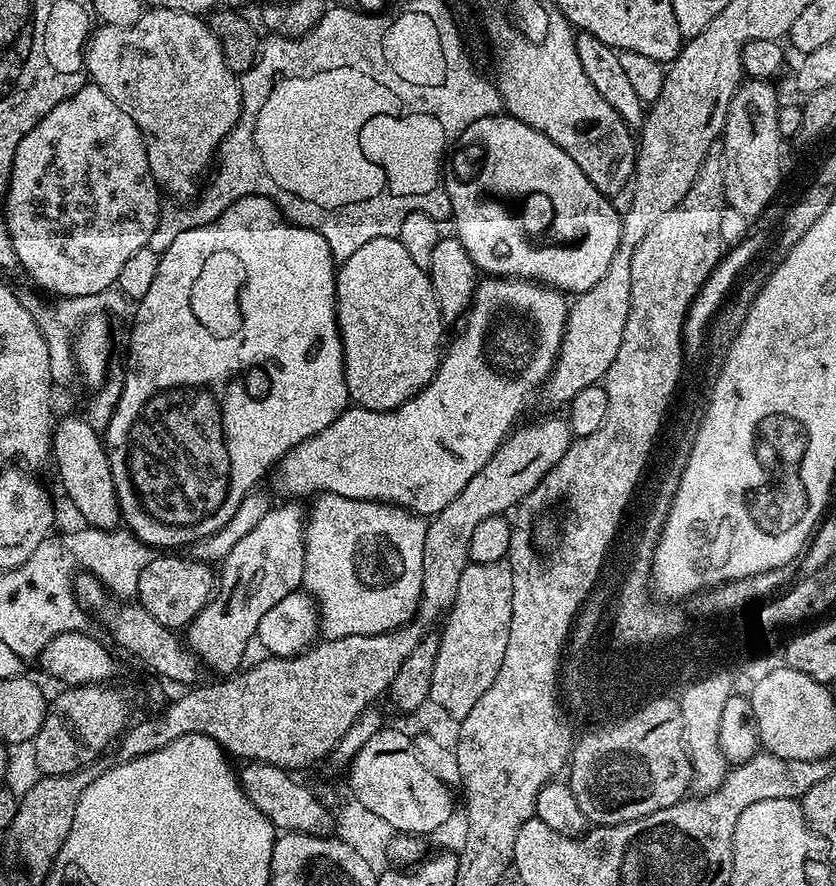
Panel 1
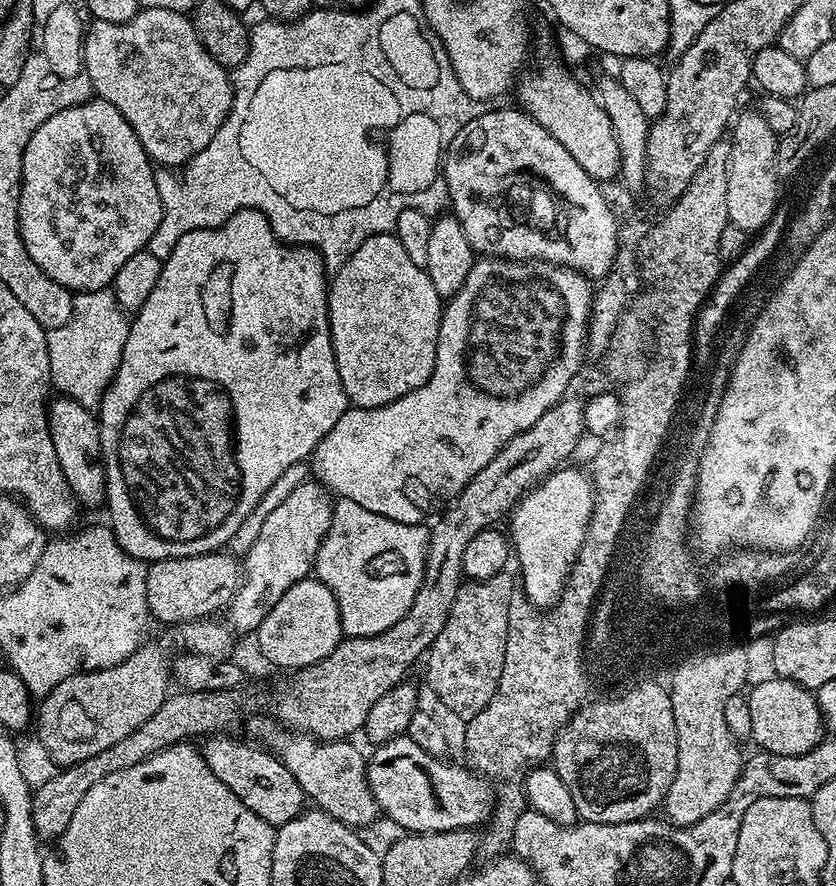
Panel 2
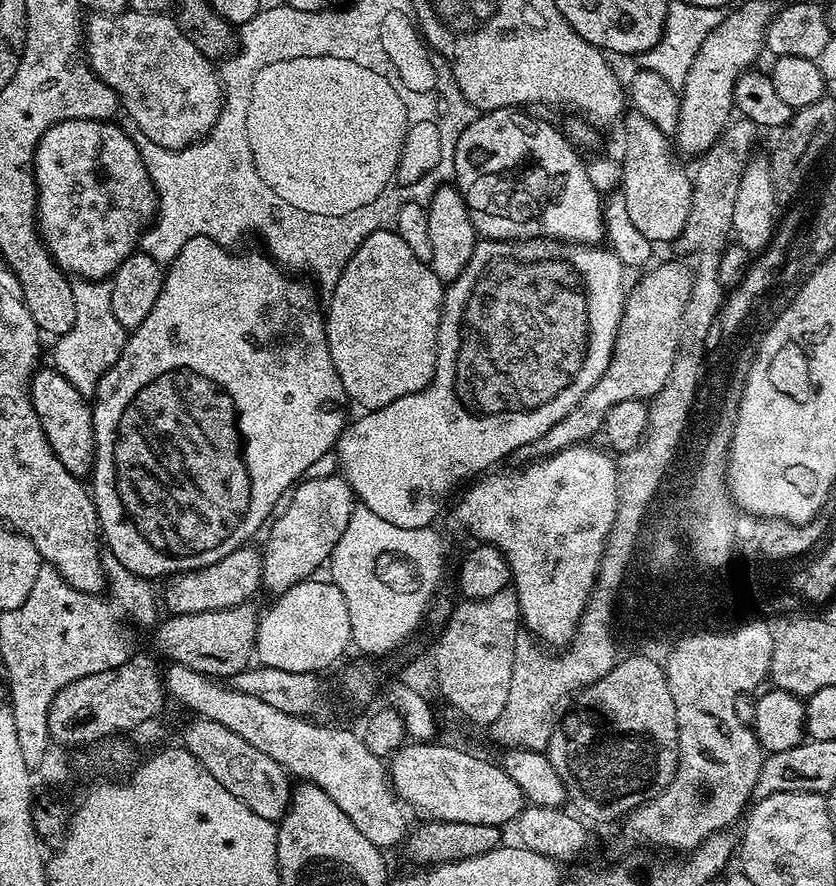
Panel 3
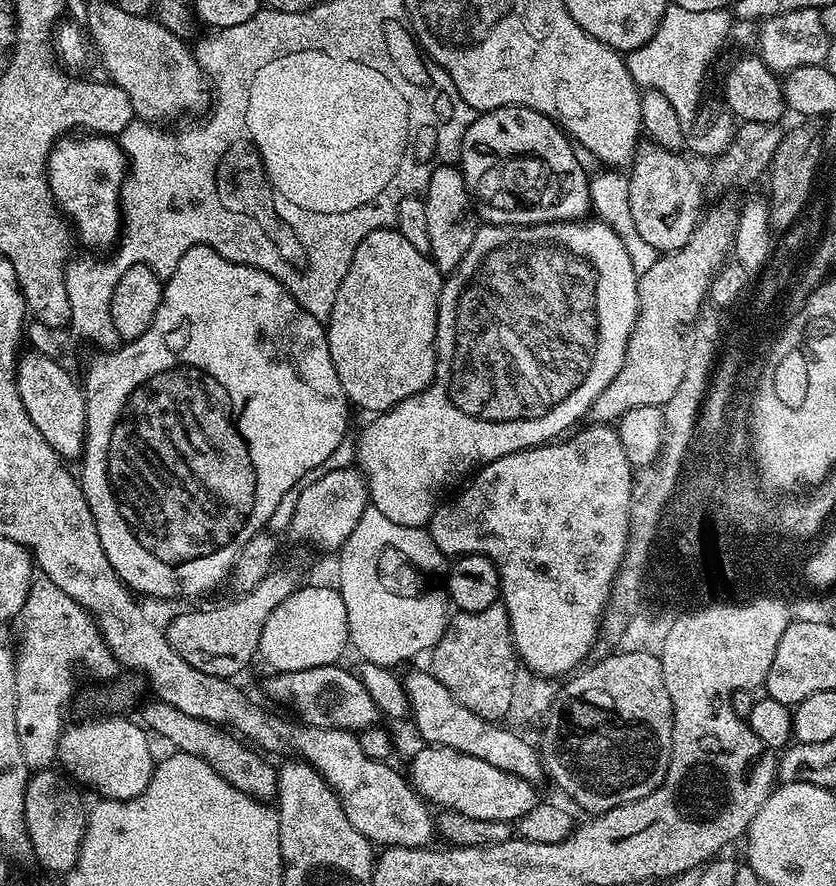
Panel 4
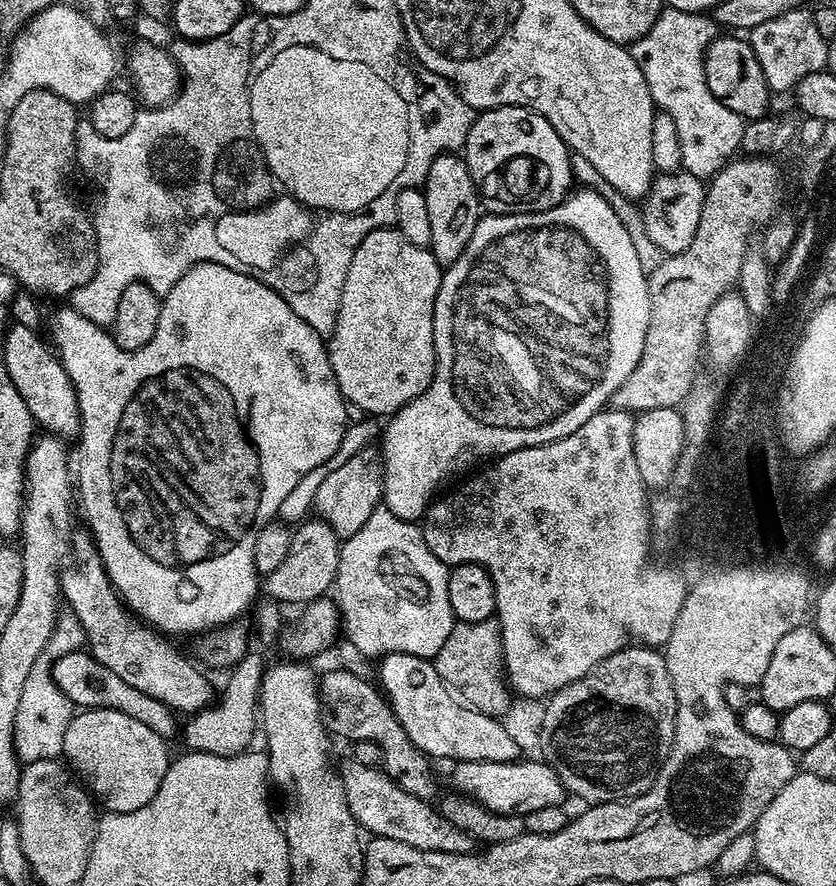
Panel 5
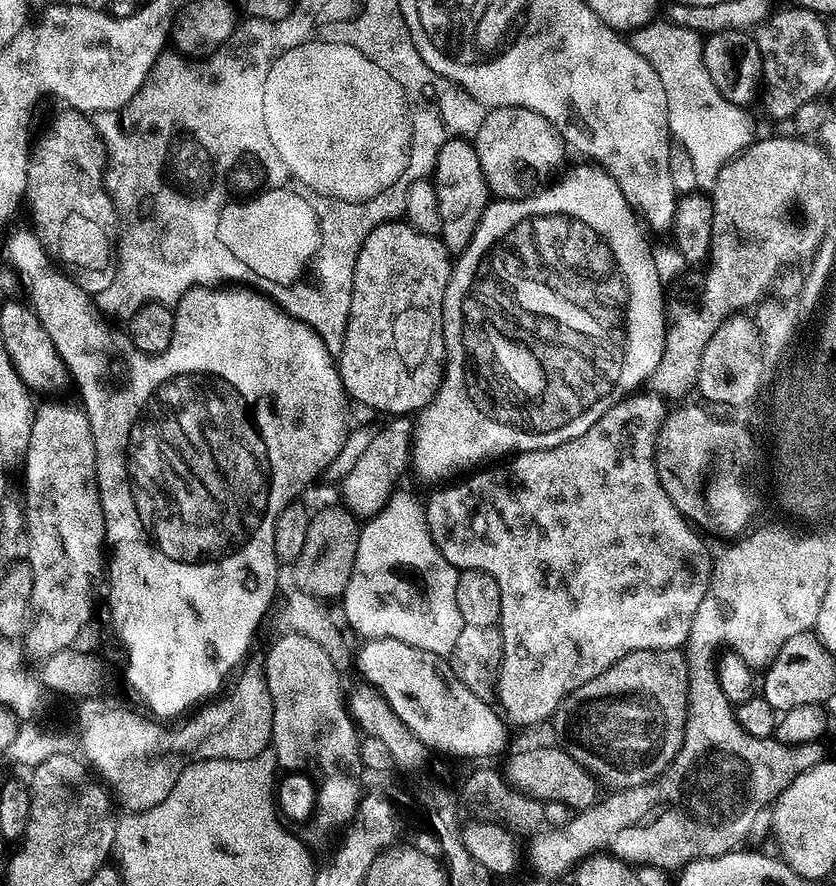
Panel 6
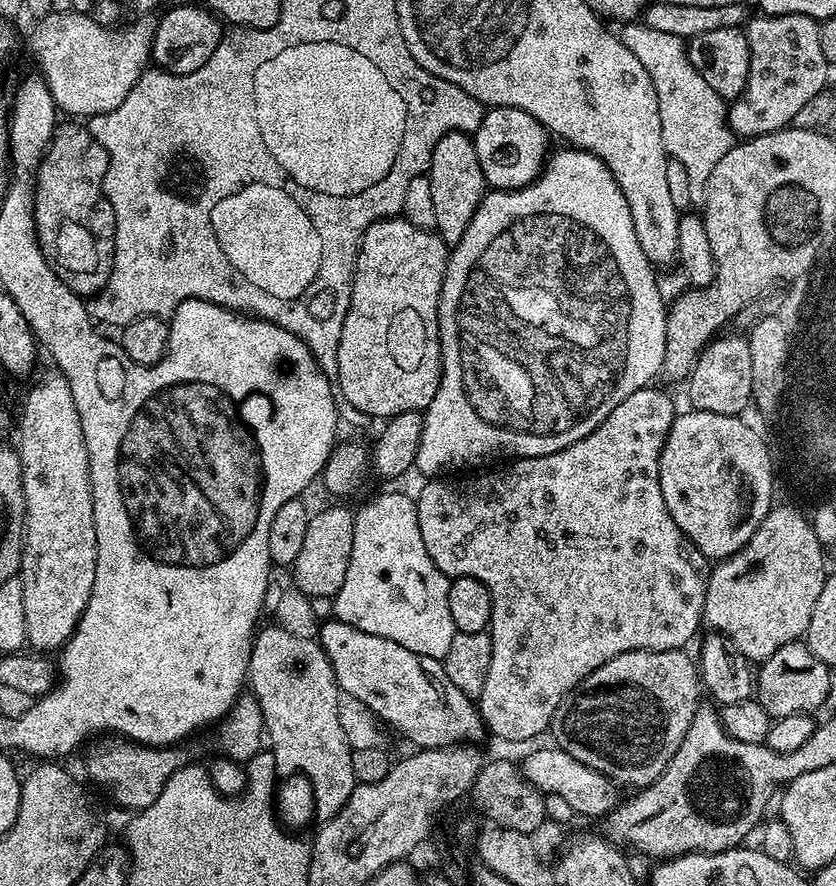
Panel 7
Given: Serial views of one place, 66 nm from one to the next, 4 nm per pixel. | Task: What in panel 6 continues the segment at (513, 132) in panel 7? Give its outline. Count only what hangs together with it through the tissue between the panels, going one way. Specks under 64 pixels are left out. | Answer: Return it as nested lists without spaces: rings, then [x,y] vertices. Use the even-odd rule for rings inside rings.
[[[494,108],[485,111],[482,126],[478,126],[474,137],[474,147],[484,182],[489,193],[497,200],[522,200],[533,195],[541,187],[540,180],[553,179],[552,171],[563,162],[566,153],[566,145],[552,124],[546,122],[542,114],[525,108]]]

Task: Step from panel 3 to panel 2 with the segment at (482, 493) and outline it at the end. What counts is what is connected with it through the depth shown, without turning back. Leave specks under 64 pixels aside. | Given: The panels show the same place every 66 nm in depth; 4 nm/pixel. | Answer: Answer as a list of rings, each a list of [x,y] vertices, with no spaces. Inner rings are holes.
[[[572,467],[557,468],[532,491],[525,492],[510,513],[510,543],[524,578],[522,590],[531,604],[541,610],[553,608],[564,593],[572,567],[588,538],[592,511],[598,503],[591,475]]]

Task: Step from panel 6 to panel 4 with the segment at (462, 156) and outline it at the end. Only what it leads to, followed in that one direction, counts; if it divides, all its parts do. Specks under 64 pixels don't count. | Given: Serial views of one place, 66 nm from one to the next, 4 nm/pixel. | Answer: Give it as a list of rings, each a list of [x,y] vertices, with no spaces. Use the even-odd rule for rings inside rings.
[[[442,164],[430,174],[430,182],[424,187],[422,199],[426,206],[426,230],[430,234],[430,250],[427,255],[431,256],[442,274],[450,274],[466,258],[466,250],[474,243],[474,234],[478,227],[478,217],[472,203],[472,195],[468,193],[468,187],[459,167],[452,164]]]

